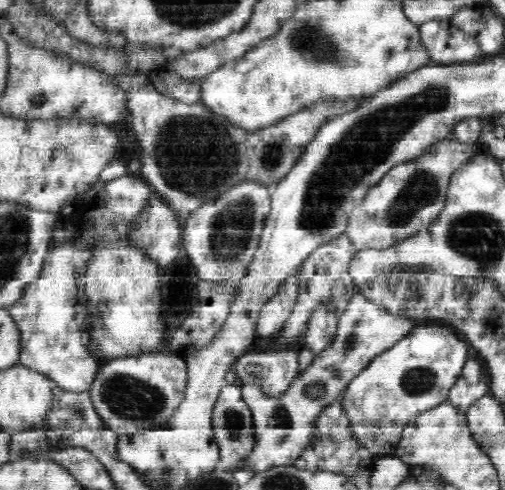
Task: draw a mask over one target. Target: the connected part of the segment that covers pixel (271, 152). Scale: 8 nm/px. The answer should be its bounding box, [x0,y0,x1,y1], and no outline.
[112,73,361,216]

